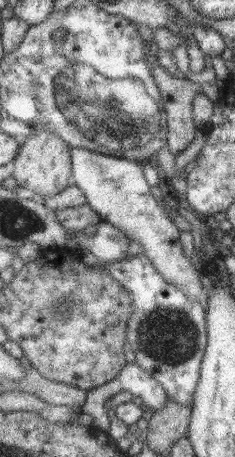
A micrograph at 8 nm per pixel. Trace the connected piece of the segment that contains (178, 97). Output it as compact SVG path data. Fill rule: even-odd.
M144 42L144 54L146 54L146 64L150 67L152 78L158 88L163 108L166 112L167 124L167 148L176 157L180 154L194 138L195 131L192 119L192 100L196 93L201 92L201 84L196 82L188 82L184 79L178 79L171 76L166 70L163 70L156 61L156 53L159 49L154 42Z

